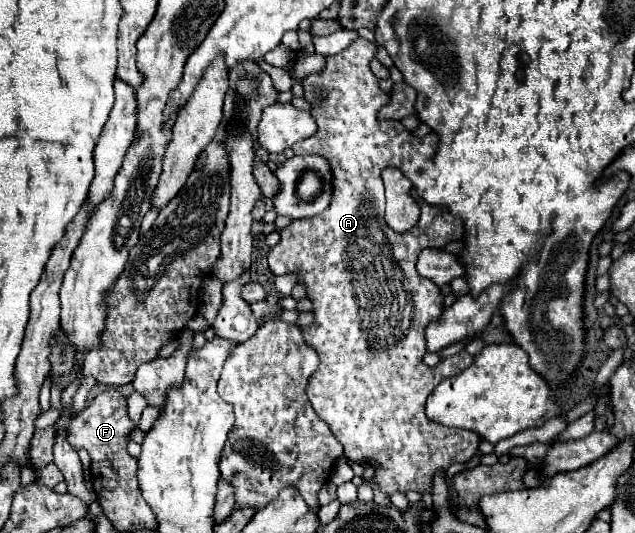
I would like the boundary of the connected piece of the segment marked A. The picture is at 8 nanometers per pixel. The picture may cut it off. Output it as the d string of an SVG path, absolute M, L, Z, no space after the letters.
M359 37L359 39L353 41L345 51L327 57L327 67L325 67L323 73L313 73L313 75L309 75L309 77L303 81L303 89L305 89L305 95L303 95L303 97L305 97L305 99L311 103L311 107L313 107L311 115L313 115L313 119L317 121L319 131L317 131L313 137L309 137L309 139L305 139L305 141L299 141L299 143L293 145L291 149L293 149L295 155L321 153L321 155L329 161L329 165L333 165L333 177L335 177L335 179L333 179L333 183L335 183L335 185L333 185L333 187L335 187L335 189L333 189L333 201L331 201L329 209L325 209L325 213L319 213L319 215L307 217L307 219L295 219L291 225L283 227L283 229L279 231L281 241L279 241L275 247L271 247L271 251L269 251L269 255L267 255L267 261L269 261L269 269L273 271L273 275L297 273L297 275L299 275L299 281L307 287L307 297L313 301L315 321L313 321L309 327L303 329L303 337L305 337L305 341L317 351L317 355L319 355L319 359L321 359L321 365L319 365L317 373L313 373L313 377L309 379L309 385L307 385L307 395L309 395L309 401L311 401L311 405L313 405L317 417L323 419L323 421L329 425L333 437L343 445L347 459L351 459L353 463L359 463L359 465L367 465L369 461L375 461L375 463L377 463L377 465L373 465L373 467L375 467L375 475L373 475L373 479L369 481L369 485L373 487L373 493L375 493L375 499L373 499L373 501L375 501L377 505L391 505L391 493L395 493L395 491L403 491L403 493L407 493L407 491L419 491L419 493L431 493L431 495L433 495L433 475L445 473L445 471L449 469L449 465L453 465L453 463L467 463L467 461L475 455L475 451L477 451L477 447L479 447L477 443L481 443L481 437L479 437L475 431L437 425L437 423L433 423L433 421L425 415L425 403L427 403L427 397L431 395L431 391L433 391L443 379L455 377L455 375L459 375L461 371L465 371L467 367L471 367L471 365L473 365L473 355L469 355L467 351L461 351L461 353L457 353L457 355L453 355L453 357L447 357L443 363L439 363L439 365L435 365L435 367L429 367L429 365L423 363L423 355L425 355L425 351L427 351L427 347L425 347L425 329L427 329L427 325L429 325L431 321L437 321L437 319L441 317L441 313L443 313L445 307L443 307L443 293L441 293L441 289L439 289L431 279L421 277L421 275L417 273L417 269L415 269L415 263L417 263L419 253L421 253L423 249L427 249L427 247L445 247L445 245L451 243L451 241L461 241L461 239L465 237L465 229L463 229L463 221L461 221L459 217L455 217L447 207L429 205L429 203L425 203L425 201L421 203L421 219L419 219L419 223L417 223L413 229L409 229L409 231L405 231L405 233L395 233L395 231L391 231L391 229L385 225L385 221L383 221L385 195L383 195L381 171L387 169L387 167L397 167L397 169L401 169L403 175L409 175L409 177L421 173L423 165L425 165L427 161L431 161L431 159L435 157L435 153L437 153L439 135L437 135L437 133L431 133L431 141L427 141L427 139L415 137L415 135L413 135L409 129L405 129L403 123L397 121L397 119L387 119L387 123L379 123L377 115L379 115L379 111L381 111L385 105L389 105L391 97L389 97L385 91L381 91L379 79L373 75L373 71L371 71L371 67L369 67L369 63L371 63L371 59L375 57L375 53L377 53L377 45L375 45L373 41L367 41L367 39Z

